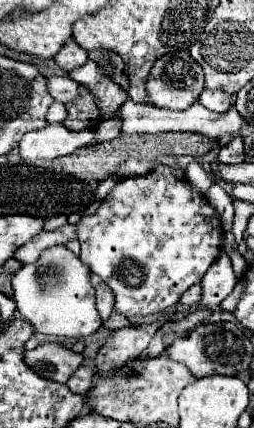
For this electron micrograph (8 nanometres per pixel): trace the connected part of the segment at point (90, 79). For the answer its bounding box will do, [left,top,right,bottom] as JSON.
[69,61,127,125]

